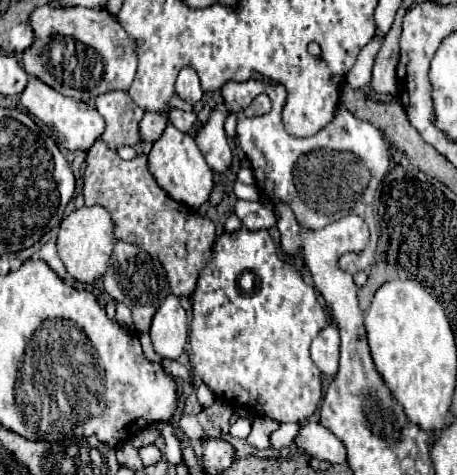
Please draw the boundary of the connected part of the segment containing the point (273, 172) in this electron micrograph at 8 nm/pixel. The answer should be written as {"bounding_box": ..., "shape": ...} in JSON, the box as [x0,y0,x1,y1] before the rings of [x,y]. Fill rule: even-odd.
{"bounding_box":[222,82,390,274],"shape":[[[226,82],[222,86],[222,96],[226,108],[238,116],[238,142],[252,164],[256,188],[260,190],[262,198],[290,204],[298,224],[310,230],[320,230],[348,214],[362,216],[370,226],[368,256],[356,256],[356,264],[340,264],[340,268],[352,274],[366,270],[376,260],[378,242],[378,224],[372,214],[374,196],[390,164],[382,132],[370,122],[356,118],[344,106],[336,106],[332,122],[328,122],[320,134],[312,138],[294,138],[286,134],[282,126],[286,88],[278,82]],[[262,92],[270,96],[272,110],[260,118],[246,118],[244,108]]]}

